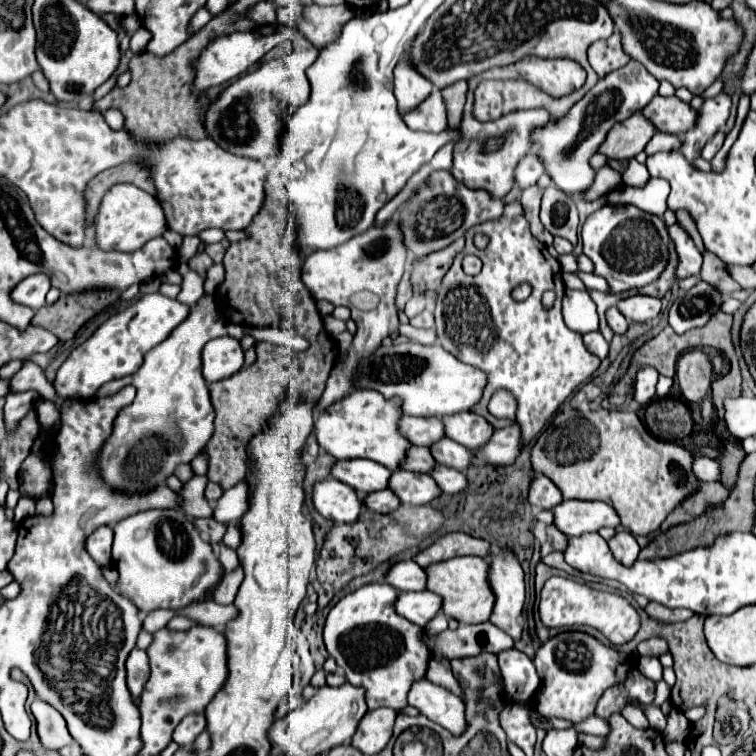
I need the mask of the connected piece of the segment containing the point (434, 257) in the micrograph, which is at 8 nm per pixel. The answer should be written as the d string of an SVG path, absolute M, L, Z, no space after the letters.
M458 238L454 244L450 244L444 250L432 252L422 260L412 260L412 284L414 292L420 290L438 290L438 284L442 282L442 276L450 270L450 264L454 262L454 256L462 252L464 238Z

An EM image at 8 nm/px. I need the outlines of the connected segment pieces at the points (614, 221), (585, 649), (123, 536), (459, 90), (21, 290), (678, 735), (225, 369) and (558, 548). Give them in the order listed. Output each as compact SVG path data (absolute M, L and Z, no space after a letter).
M630 204L602 206L582 226L582 252L594 262L594 274L608 280L610 292L620 294L656 282L668 264L670 232L660 216L642 212Z
M560 632L540 646L534 656L542 686L536 696L536 710L548 718L562 718L574 724L594 714L594 708L606 688L622 684L636 666L632 654L618 652L586 632Z
M144 510L120 520L114 526L112 562L120 572L118 580L120 594L132 598L132 602L145 614L156 608L182 610L194 602L202 602L206 600L206 592L214 592L224 578L224 568L218 556L214 554L210 542L204 542L200 538L198 528L194 526L192 520L186 518L182 510Z
M456 82L454 86L448 86L446 90L442 90L446 108L448 108L448 126L452 126L452 128L460 126L462 110L466 104L466 90L468 90L466 82Z
M34 274L34 276L28 276L26 280L18 282L12 288L10 298L22 306L38 310L44 306L44 296L48 290L50 290L50 280L44 274Z
M672 708L672 712L668 714L668 726L662 732L664 738L668 742L684 742L686 736L688 736L688 730L690 730L688 718L680 710Z
M214 338L202 350L202 374L206 382L226 380L244 366L244 350L236 338Z
M550 526L548 528L548 542L542 546L542 556L550 554L550 552L564 552L568 544L568 538L564 532L558 532L558 528Z

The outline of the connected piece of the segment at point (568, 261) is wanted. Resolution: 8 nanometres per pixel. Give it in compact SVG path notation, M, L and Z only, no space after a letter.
M565 254L558 256L562 272L574 273L578 270L576 257L572 254Z

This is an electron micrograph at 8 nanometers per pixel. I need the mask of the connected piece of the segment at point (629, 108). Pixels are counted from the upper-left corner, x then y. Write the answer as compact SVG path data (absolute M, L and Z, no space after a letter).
M630 60L626 66L598 80L598 84L590 92L586 92L586 96L578 100L578 104L574 104L574 108L570 108L566 116L554 118L542 128L534 128L534 132L530 132L530 154L538 156L544 162L546 174L552 178L560 192L576 198L594 182L596 172L590 164L590 158L598 152L602 140L606 140L606 132L610 132L616 122L642 112L642 108L646 108L646 104L650 104L656 94L658 80L646 68L642 68L642 64Z

